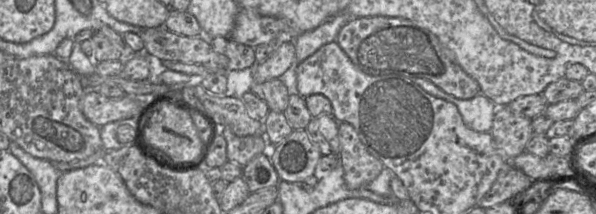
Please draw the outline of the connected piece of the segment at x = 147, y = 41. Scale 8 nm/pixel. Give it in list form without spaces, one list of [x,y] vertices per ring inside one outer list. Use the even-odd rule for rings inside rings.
[[[164,25],[143,28],[137,33],[144,43],[144,50],[162,61],[185,64],[215,63],[210,40],[203,32],[189,37],[171,32]]]

